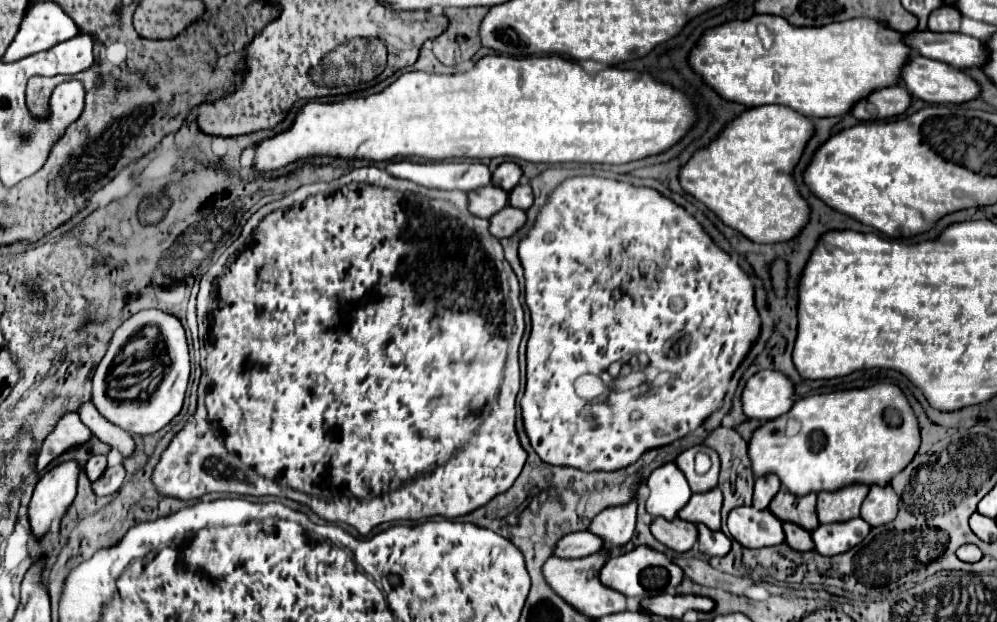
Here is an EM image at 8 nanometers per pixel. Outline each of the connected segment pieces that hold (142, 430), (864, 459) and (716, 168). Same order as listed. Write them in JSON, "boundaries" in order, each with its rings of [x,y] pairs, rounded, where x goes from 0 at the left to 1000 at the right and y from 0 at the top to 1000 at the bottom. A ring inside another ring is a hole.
{"boundaries":[[[[161,498],[137,502],[135,508],[125,514],[113,537],[111,556],[93,601],[93,646],[83,650],[79,656],[79,669],[83,682],[93,695],[93,701],[97,701],[103,714],[115,720],[121,733],[129,736],[135,723],[131,698],[155,698],[182,662],[186,630],[172,627],[180,608],[186,621],[190,608],[190,566],[182,518]],[[145,524],[157,524],[159,531]],[[123,608],[127,614],[119,614]]],[[[878,617],[864,627],[844,627],[823,637],[809,637],[801,640],[795,656],[765,682],[761,691],[757,691],[753,711],[751,711],[751,736],[755,743],[755,762],[767,765],[767,762],[779,762],[783,778],[797,797],[807,797],[811,791],[838,791],[854,778],[882,778],[890,781],[898,762],[904,759],[920,730],[924,717],[924,698],[922,698],[922,678],[916,666],[916,656],[910,643],[910,637],[904,630],[898,617]],[[791,682],[803,682],[803,691],[799,698],[791,695]]],[[[789,170],[753,174],[745,180],[741,190],[737,190],[711,238],[699,244],[683,270],[681,280],[683,299],[687,309],[695,312],[699,322],[709,328],[729,363],[737,367],[751,386],[765,392],[791,389],[797,379],[801,379],[801,373],[811,360],[813,347],[813,334],[803,315],[799,293],[793,280],[797,277],[797,267],[803,257],[805,241],[815,215],[817,215],[815,196]]]]}

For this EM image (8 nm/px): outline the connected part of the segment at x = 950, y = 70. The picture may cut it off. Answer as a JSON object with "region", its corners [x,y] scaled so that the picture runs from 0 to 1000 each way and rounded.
{"region":[[[922,87],[916,90],[914,100],[908,106],[904,129],[906,129],[906,138],[910,138],[910,145],[918,158],[924,158],[934,167],[966,167],[966,164],[978,161],[984,148],[982,135],[974,122],[970,122],[966,113],[960,113],[948,100],[938,100]]]}

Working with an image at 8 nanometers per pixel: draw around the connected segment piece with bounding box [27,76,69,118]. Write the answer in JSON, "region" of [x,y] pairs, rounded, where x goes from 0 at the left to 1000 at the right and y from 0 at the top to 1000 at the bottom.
{"region":[[[35,122],[29,129],[27,138],[27,174],[35,190],[47,186],[47,167],[51,158],[51,148],[55,145],[57,135],[69,129],[67,122],[53,122],[53,125],[43,125]]]}

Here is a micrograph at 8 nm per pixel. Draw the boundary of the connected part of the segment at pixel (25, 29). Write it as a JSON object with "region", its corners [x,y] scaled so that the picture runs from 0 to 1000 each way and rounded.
{"region":[[[37,3],[31,6],[23,26],[21,45],[7,77],[3,100],[15,100],[25,90],[53,77],[59,68],[75,61],[79,55],[75,35],[55,6]]]}

